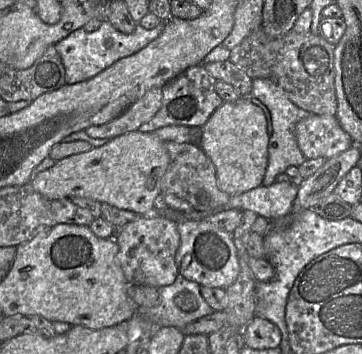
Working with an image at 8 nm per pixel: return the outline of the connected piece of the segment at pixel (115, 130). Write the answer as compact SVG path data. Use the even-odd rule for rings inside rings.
M152 88L118 117L102 125L90 126L84 131L93 138L112 139L138 130L142 124L148 122L160 109L163 99L162 88Z

